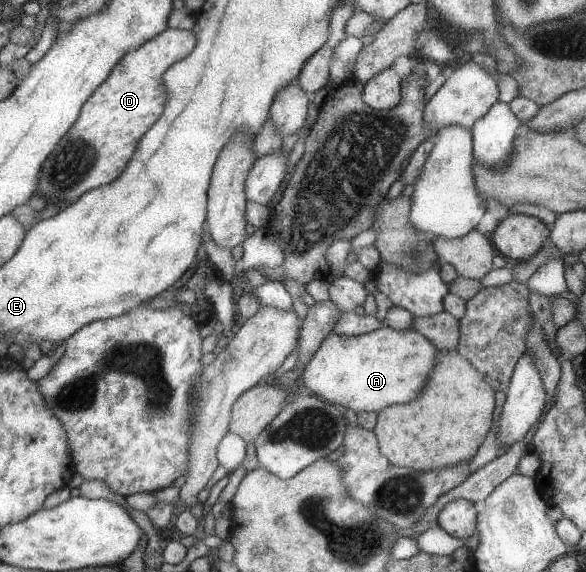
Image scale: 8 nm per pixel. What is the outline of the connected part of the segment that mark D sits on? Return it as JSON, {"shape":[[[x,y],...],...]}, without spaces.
{"shape":[[[167,26],[161,33],[124,54],[108,77],[84,102],[77,120],[49,154],[39,176],[36,193],[47,202],[65,206],[83,193],[117,178],[139,138],[161,114],[165,94],[161,74],[193,50],[193,34]]]}

